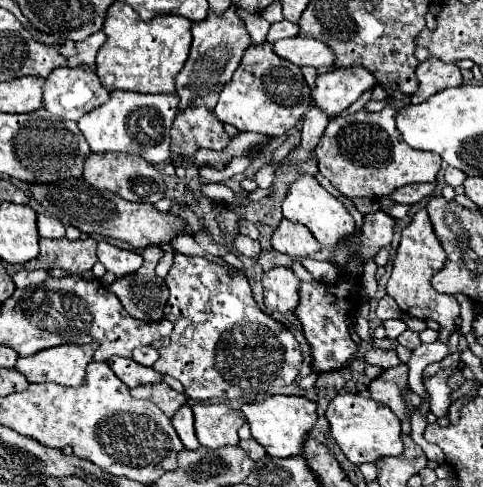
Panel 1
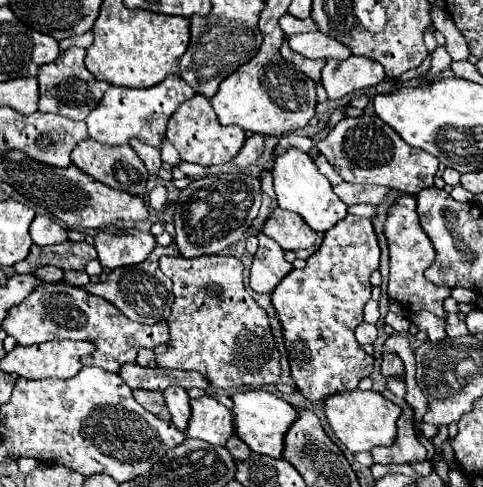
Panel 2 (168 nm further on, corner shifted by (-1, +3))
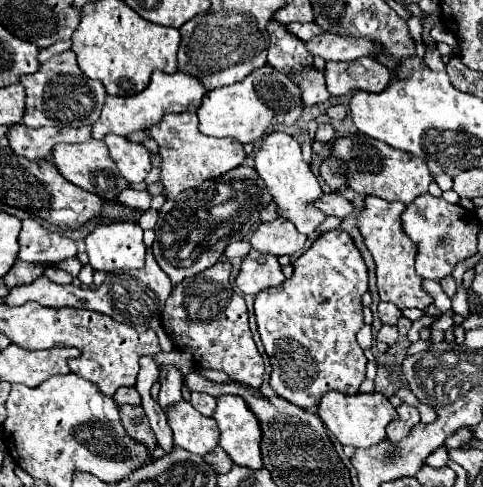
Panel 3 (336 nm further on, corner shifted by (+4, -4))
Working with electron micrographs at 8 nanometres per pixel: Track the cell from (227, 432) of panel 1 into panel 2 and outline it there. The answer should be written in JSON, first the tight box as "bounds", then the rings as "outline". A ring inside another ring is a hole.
{"bounds":[187,396,233,446],"outline":[[[211,396],[191,400],[191,418],[187,424],[187,436],[205,440],[213,446],[225,446],[233,436],[231,412]]]}

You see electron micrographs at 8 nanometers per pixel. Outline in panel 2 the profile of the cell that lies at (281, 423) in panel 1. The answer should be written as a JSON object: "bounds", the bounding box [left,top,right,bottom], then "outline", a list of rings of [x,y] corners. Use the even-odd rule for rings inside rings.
{"bounds":[231,390,297,458],"outline":[[[247,390],[247,392],[237,392],[231,396],[233,400],[233,426],[235,434],[251,448],[251,452],[257,454],[267,454],[273,458],[281,458],[283,452],[283,432],[291,426],[291,420],[295,420],[297,410],[281,400],[279,396],[265,392],[265,390]]]}

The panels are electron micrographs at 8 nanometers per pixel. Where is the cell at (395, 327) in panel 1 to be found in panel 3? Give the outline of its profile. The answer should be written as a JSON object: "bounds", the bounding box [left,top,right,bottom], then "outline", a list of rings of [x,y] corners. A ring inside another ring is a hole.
{"bounds":[376,325,400,345],"outline":[[[382,325],[382,329],[376,335],[376,341],[382,341],[386,345],[394,345],[398,343],[398,339],[400,339],[400,333],[396,325]]]}

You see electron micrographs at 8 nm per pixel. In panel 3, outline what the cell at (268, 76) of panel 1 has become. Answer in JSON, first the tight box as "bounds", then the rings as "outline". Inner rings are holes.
{"bounds":[196,65,302,143],"outline":[[[264,65],[234,85],[208,91],[196,113],[200,119],[200,131],[204,135],[234,137],[240,143],[254,143],[262,139],[274,125],[296,125],[296,121],[302,117],[302,111],[302,89],[288,75]]]}

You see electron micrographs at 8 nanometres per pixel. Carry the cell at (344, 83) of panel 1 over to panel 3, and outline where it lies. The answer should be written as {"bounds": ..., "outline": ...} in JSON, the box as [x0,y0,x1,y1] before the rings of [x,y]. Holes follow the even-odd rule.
{"bounds":[324,57,392,97],"outline":[[[362,57],[348,63],[328,61],[324,77],[328,93],[340,97],[352,91],[380,93],[390,83],[392,73],[390,69],[382,67],[374,57]]]}

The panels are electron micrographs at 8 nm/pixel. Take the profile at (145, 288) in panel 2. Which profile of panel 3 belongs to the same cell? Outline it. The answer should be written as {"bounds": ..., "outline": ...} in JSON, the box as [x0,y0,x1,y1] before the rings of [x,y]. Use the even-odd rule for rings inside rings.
{"bounds":[4,253,172,337],"outline":[[[148,253],[146,265],[138,271],[110,271],[106,275],[106,281],[98,289],[90,287],[76,287],[76,285],[56,285],[46,277],[38,277],[30,285],[12,287],[10,293],[4,297],[6,305],[24,305],[28,301],[36,301],[44,307],[82,307],[92,309],[104,315],[110,315],[114,321],[134,327],[138,333],[144,333],[148,329],[154,329],[160,337],[166,337],[160,325],[160,315],[164,311],[164,303],[170,295],[172,283],[170,277],[158,267],[154,255]]]}

